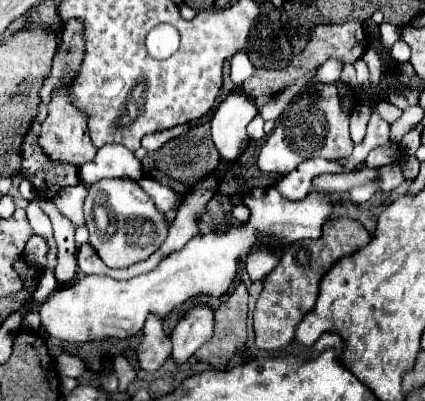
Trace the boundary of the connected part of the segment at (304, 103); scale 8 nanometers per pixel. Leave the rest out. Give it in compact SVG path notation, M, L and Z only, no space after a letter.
M316 84L314 92L308 88L294 102L290 102L290 106L278 118L276 128L268 136L266 144L260 148L260 170L264 174L288 174L306 158L346 158L354 148L354 142L348 134L348 122L350 116L342 110L338 88L334 84Z

